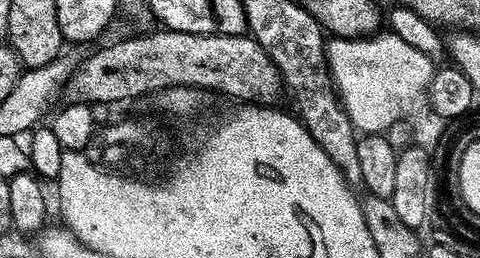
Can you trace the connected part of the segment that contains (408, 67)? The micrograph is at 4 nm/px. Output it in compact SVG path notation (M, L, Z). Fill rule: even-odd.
M375 32L368 37L329 37L326 42L327 68L336 97L361 135L384 134L390 124L401 121L419 102L425 101L434 73L433 59L418 52L397 34Z

